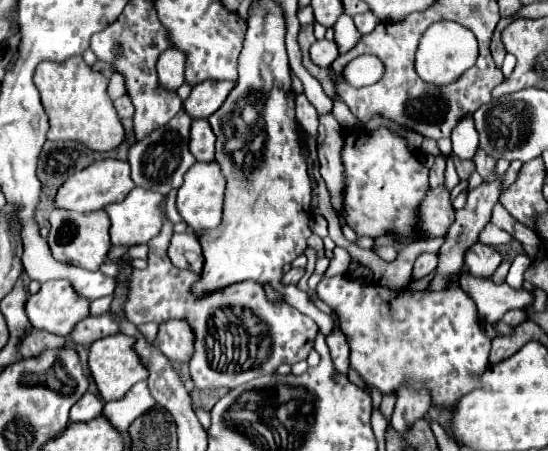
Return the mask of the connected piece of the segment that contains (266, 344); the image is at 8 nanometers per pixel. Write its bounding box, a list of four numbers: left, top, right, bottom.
[126,217,318,389]

